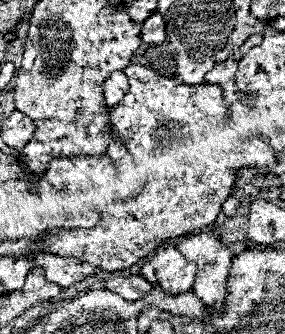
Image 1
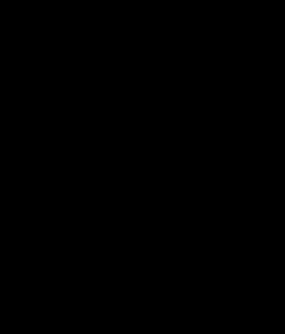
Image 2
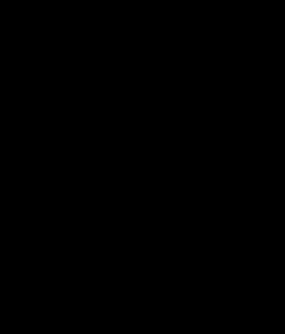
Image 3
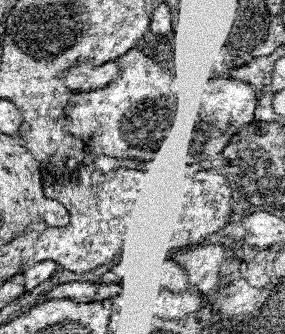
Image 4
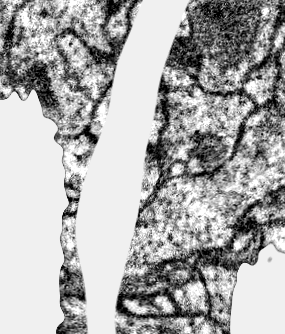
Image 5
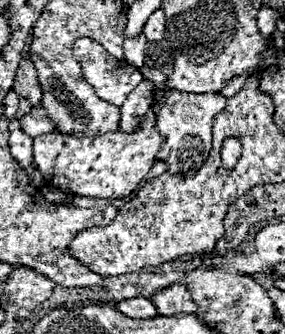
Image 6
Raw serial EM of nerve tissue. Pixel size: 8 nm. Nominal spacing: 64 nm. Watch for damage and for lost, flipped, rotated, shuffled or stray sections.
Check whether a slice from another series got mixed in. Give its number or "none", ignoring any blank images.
none

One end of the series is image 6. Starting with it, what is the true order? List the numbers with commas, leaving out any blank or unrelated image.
6, 5, 1, 4

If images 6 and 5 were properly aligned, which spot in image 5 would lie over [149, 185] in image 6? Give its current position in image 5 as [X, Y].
[164, 189]

